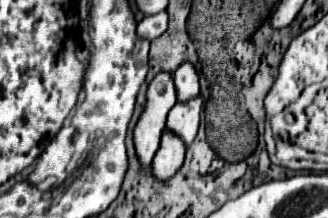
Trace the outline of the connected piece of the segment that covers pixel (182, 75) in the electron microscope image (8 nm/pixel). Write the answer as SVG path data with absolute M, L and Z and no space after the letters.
M182 62L178 66L178 70L174 72L174 84L176 84L176 92L178 92L180 102L186 102L200 92L198 80L200 80L200 76L198 76L192 62Z

